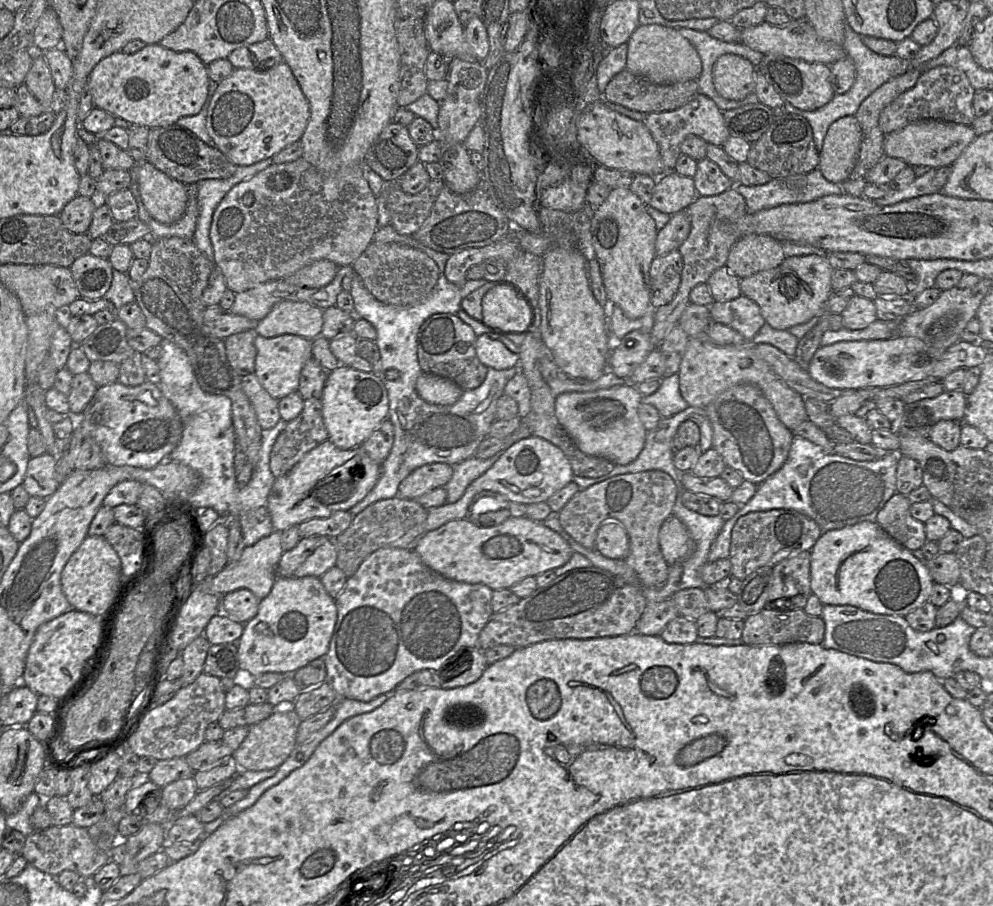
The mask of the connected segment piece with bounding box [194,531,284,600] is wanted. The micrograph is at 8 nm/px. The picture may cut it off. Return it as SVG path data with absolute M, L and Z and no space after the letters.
M273 531L254 545L246 546L237 561L227 563L218 574L207 576L203 581L196 583L194 587L216 596L223 596L237 589L245 588L250 590L259 600L264 599L273 587L276 580L276 567L284 553L281 545L281 532Z

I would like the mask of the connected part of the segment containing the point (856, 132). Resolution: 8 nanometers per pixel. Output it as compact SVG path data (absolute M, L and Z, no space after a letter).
M845 116L833 122L825 135L819 152L819 171L834 184L847 181L858 159L862 131L854 116Z

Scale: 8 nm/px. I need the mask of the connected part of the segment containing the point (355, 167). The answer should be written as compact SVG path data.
M303 157L293 162L272 164L265 170L231 188L217 206L210 228L215 268L218 268L224 275L227 288L234 293L239 293L269 281L286 280L298 270L319 260L329 260L338 266L351 266L366 250L368 245L374 241L374 234L378 229L377 221L376 196L371 191L364 176L364 163L341 166L339 169L329 172L316 168Z

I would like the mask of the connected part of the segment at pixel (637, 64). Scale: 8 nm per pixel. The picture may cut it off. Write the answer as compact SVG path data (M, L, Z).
M657 24L638 26L628 42L626 69L647 81L667 85L687 80L697 80L702 62L695 47L676 28Z

